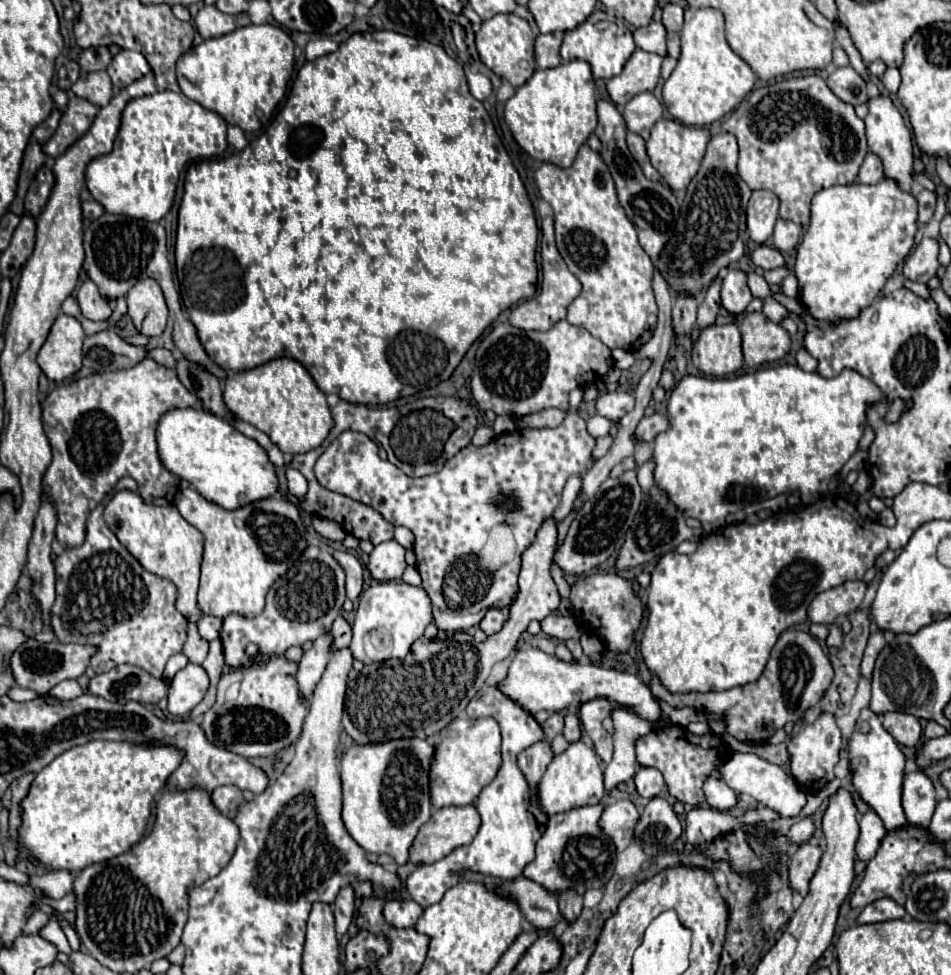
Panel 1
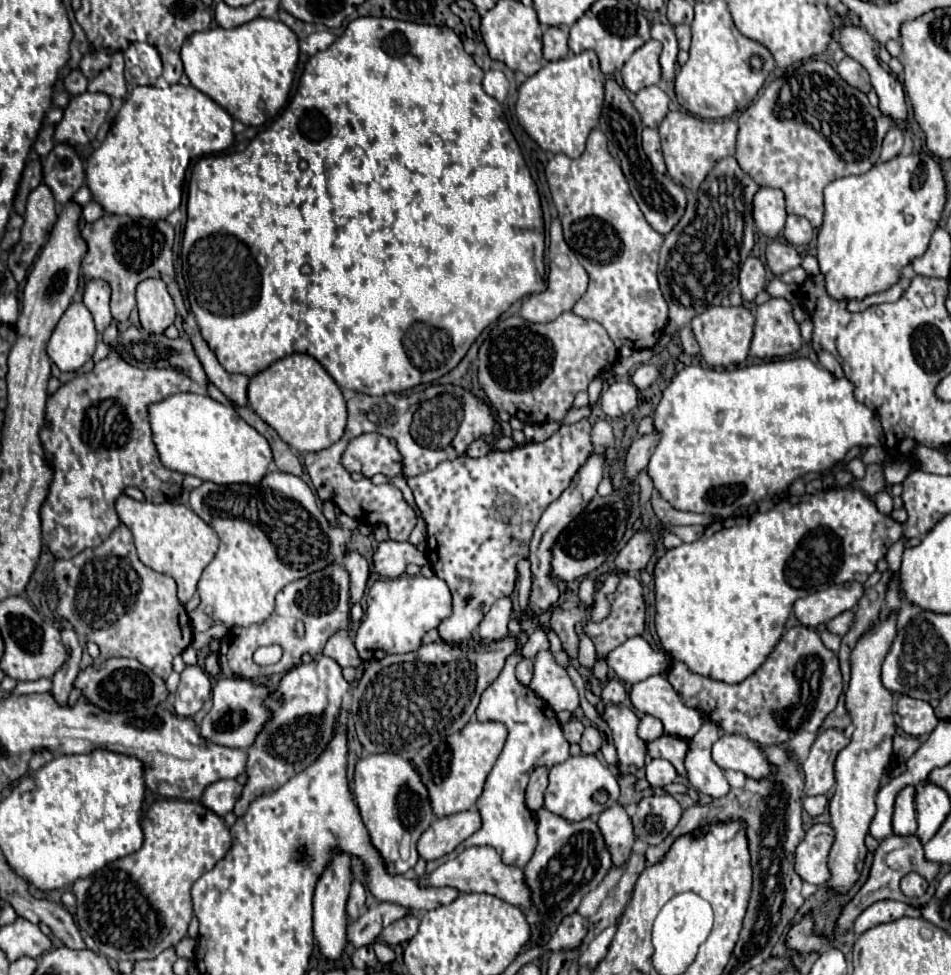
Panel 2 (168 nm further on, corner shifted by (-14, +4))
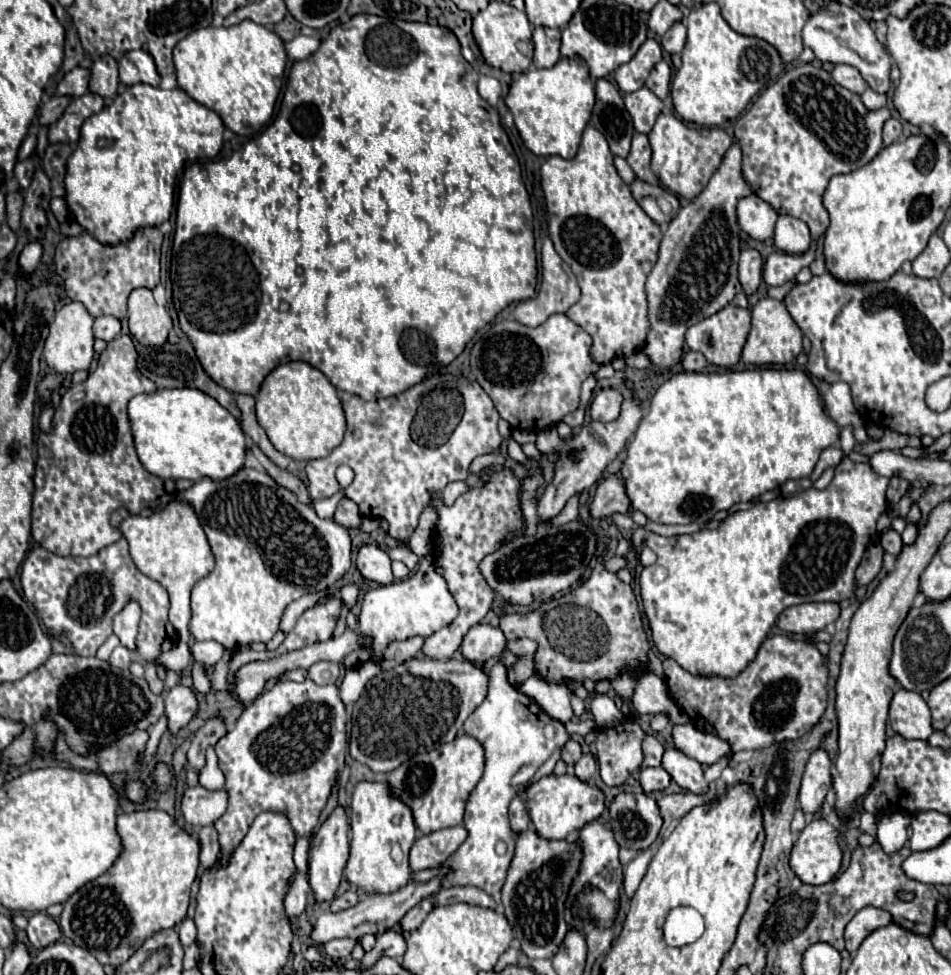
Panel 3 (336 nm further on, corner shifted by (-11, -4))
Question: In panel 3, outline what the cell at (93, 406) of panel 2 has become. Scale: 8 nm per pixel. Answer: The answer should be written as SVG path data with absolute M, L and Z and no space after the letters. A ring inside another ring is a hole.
M118 335L106 345L98 357L98 367L82 383L84 397L72 401L72 397L62 397L60 407L56 409L56 429L52 421L50 433L40 433L38 437L38 457L34 474L34 505L32 505L32 539L44 549L56 555L78 555L90 557L118 541L116 529L110 525L110 515L118 507L126 507L130 515L138 515L142 509L154 509L164 495L164 481L148 473L134 451L132 431L128 429L126 405L128 397L136 393L150 393L156 389L152 381L142 381L140 375L134 375L134 343L130 335Z

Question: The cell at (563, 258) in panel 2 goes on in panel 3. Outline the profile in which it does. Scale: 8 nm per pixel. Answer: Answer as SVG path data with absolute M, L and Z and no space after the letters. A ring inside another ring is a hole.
M544 239L542 243L542 283L540 283L540 291L536 297L520 301L512 315L518 323L526 325L526 327L538 327L542 325L552 313L566 313L576 301L580 299L580 289L576 283L576 277L572 273L572 269L560 259L560 255L554 251L554 245L550 239Z

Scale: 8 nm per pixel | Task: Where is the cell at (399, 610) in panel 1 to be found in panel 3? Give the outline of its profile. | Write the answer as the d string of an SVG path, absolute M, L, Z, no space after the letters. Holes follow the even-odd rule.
M420 559L416 571L408 579L370 589L366 593L360 611L360 635L372 637L372 651L354 651L344 659L344 665L354 667L372 659L374 655L380 657L380 653L388 647L390 641L404 641L414 635L430 637L438 629L452 623L456 613L458 605L448 591L444 577L436 573L434 563L430 563L428 559Z

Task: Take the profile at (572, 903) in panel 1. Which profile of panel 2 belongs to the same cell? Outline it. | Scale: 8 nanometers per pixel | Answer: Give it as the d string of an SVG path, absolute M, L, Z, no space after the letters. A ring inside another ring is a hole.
M573 913L573 915L563 917L561 925L551 935L547 945L551 951L573 949L573 947L579 947L579 943L583 941L585 935L587 935L587 919L581 917L579 913Z

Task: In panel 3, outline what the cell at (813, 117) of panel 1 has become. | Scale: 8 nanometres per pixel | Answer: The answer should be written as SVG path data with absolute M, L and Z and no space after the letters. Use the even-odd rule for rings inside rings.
M810 63L792 67L752 103L746 115L736 121L734 137L744 155L744 179L750 183L752 191L770 203L778 213L802 219L810 227L812 237L818 239L828 227L828 211L822 205L822 195L830 177L836 173L856 171L876 157L876 153L882 149L882 125L888 117L888 107L876 111L866 109L858 93L836 85L836 81L832 81L830 73L824 69Z

